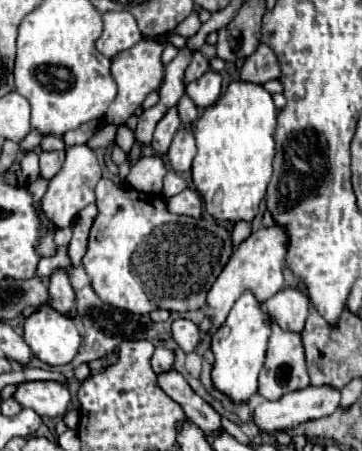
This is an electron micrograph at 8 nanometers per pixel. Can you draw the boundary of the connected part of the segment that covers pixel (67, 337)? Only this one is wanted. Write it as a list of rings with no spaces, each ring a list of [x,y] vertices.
[[[49,303],[25,319],[23,339],[31,353],[51,367],[71,363],[79,351],[79,331],[75,321],[59,315]]]

